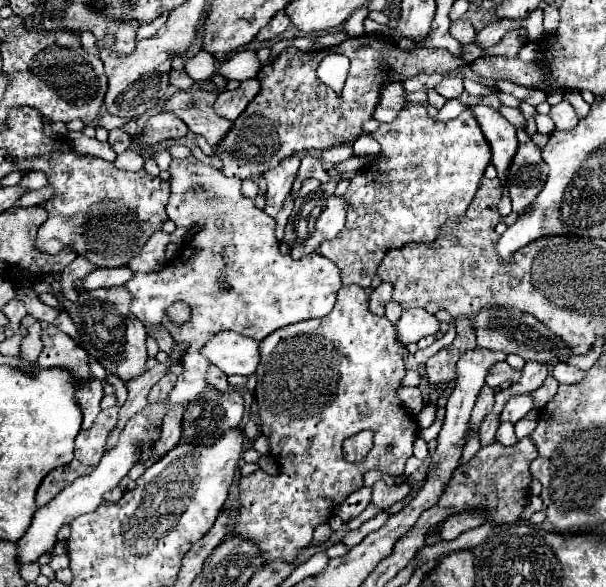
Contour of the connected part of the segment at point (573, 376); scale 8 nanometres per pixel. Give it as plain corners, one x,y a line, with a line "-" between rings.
557,364
553,368
553,378
559,382
559,384
577,384
585,378
585,372
575,368
575,366
567,366
567,364

